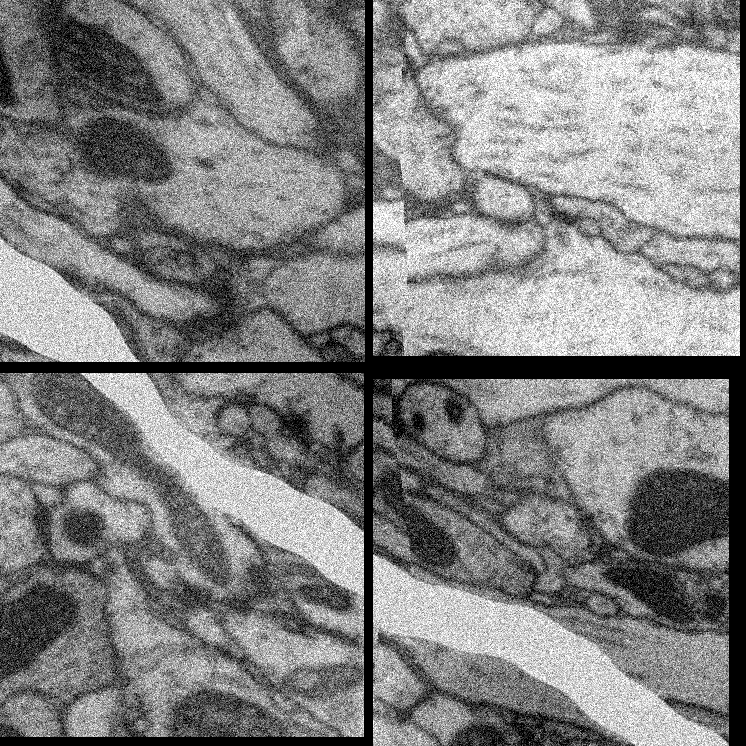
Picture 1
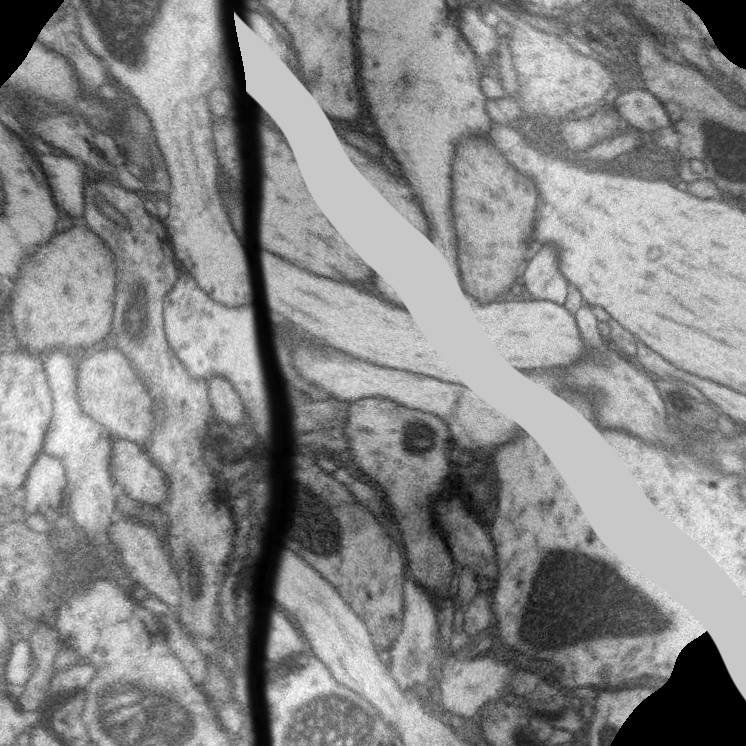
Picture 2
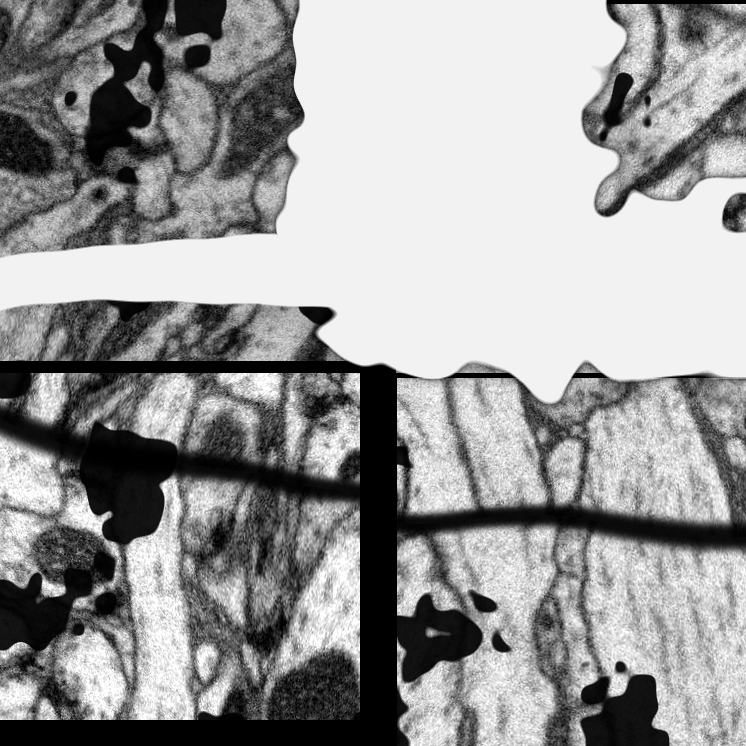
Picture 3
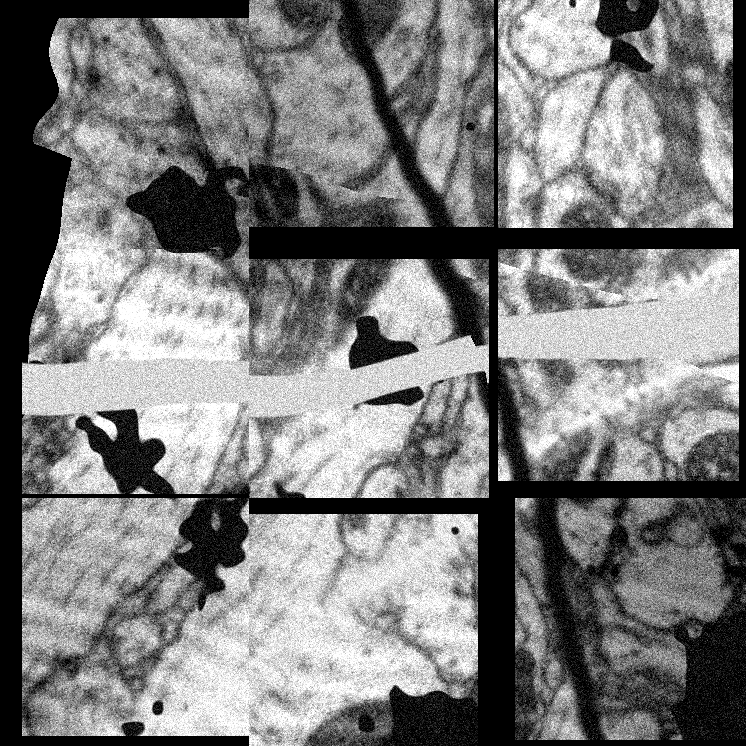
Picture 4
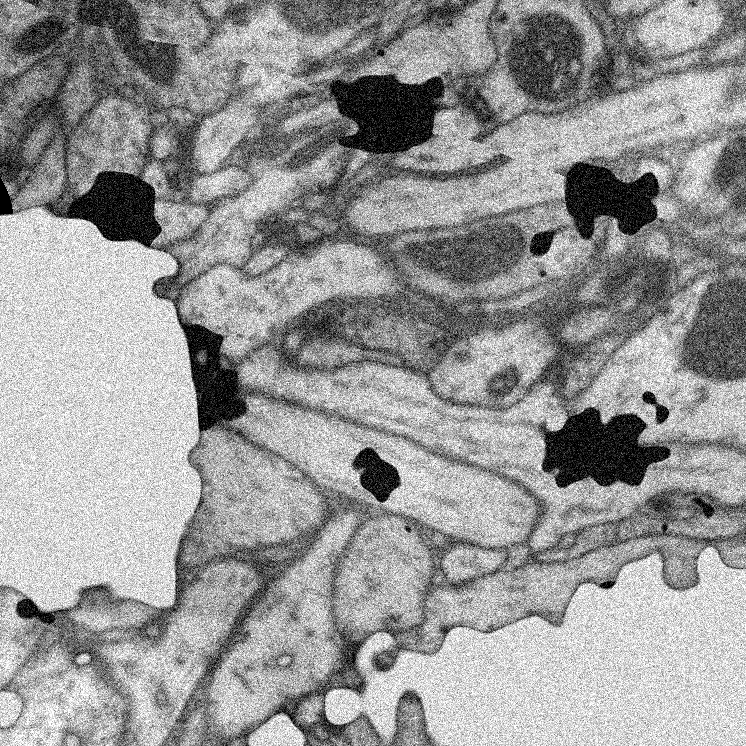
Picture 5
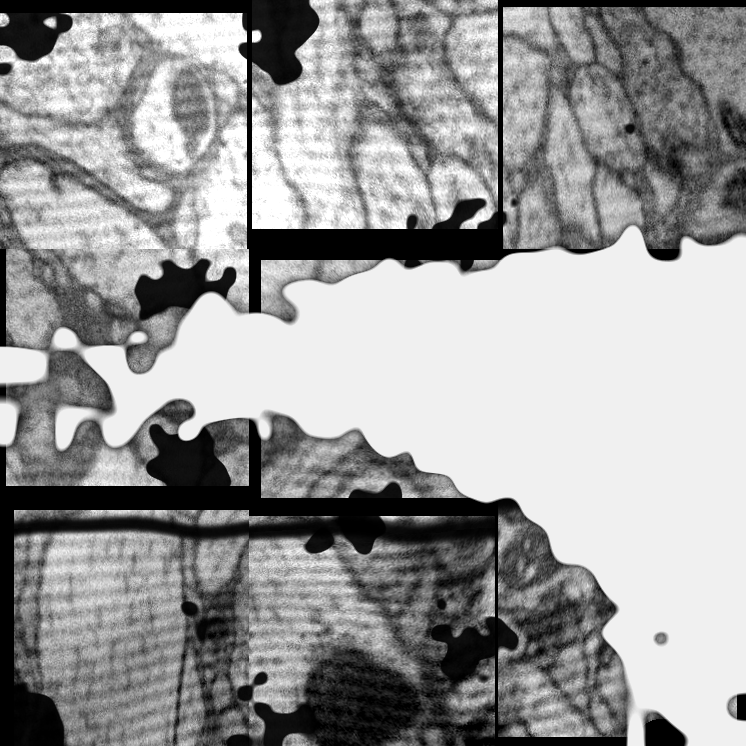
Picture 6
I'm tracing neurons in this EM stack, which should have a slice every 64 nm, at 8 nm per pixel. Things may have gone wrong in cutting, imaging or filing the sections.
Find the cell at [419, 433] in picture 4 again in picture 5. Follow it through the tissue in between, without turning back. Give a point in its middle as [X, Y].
[322, 353]

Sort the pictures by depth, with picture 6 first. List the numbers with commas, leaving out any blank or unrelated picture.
6, 2, 5, 3, 1, 4

